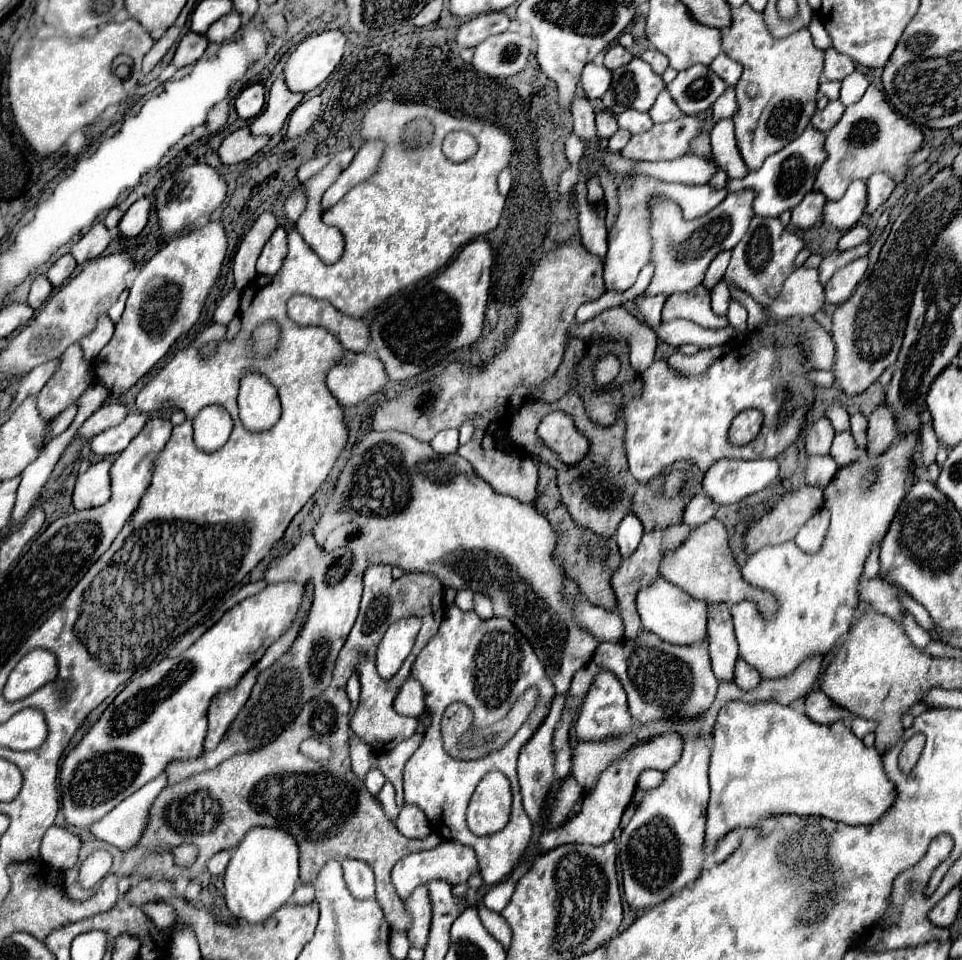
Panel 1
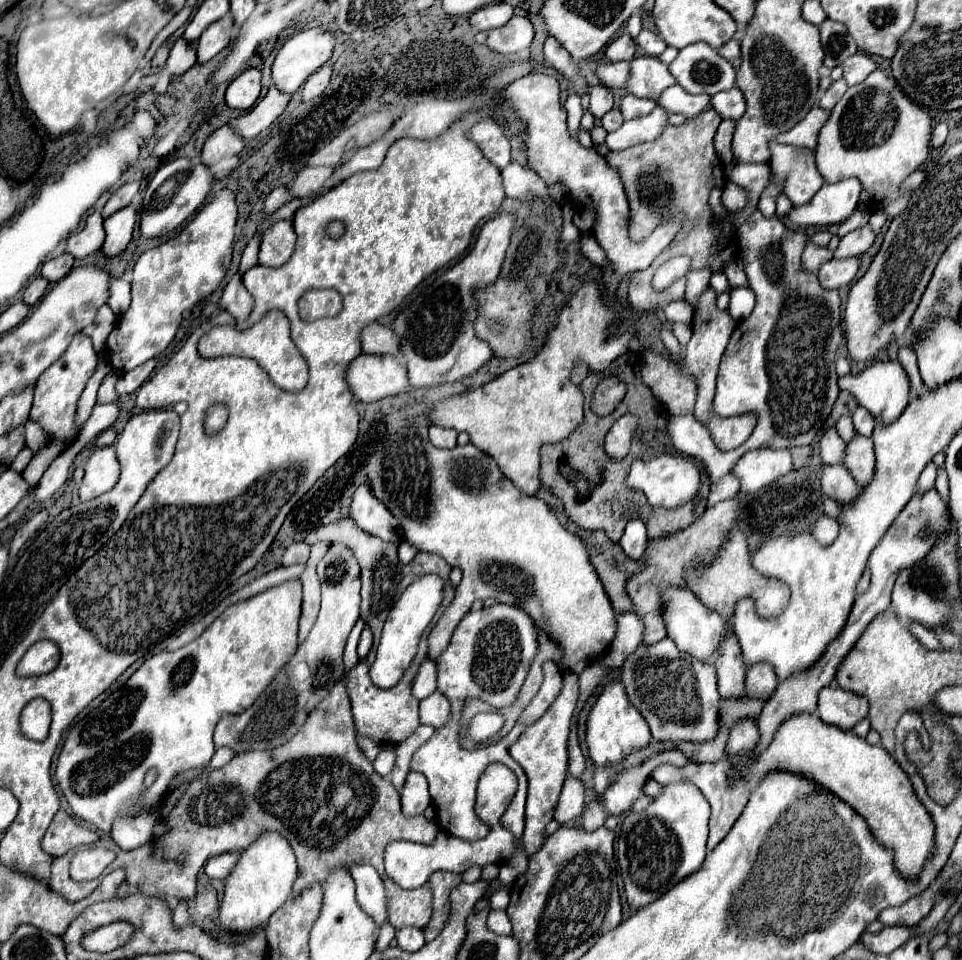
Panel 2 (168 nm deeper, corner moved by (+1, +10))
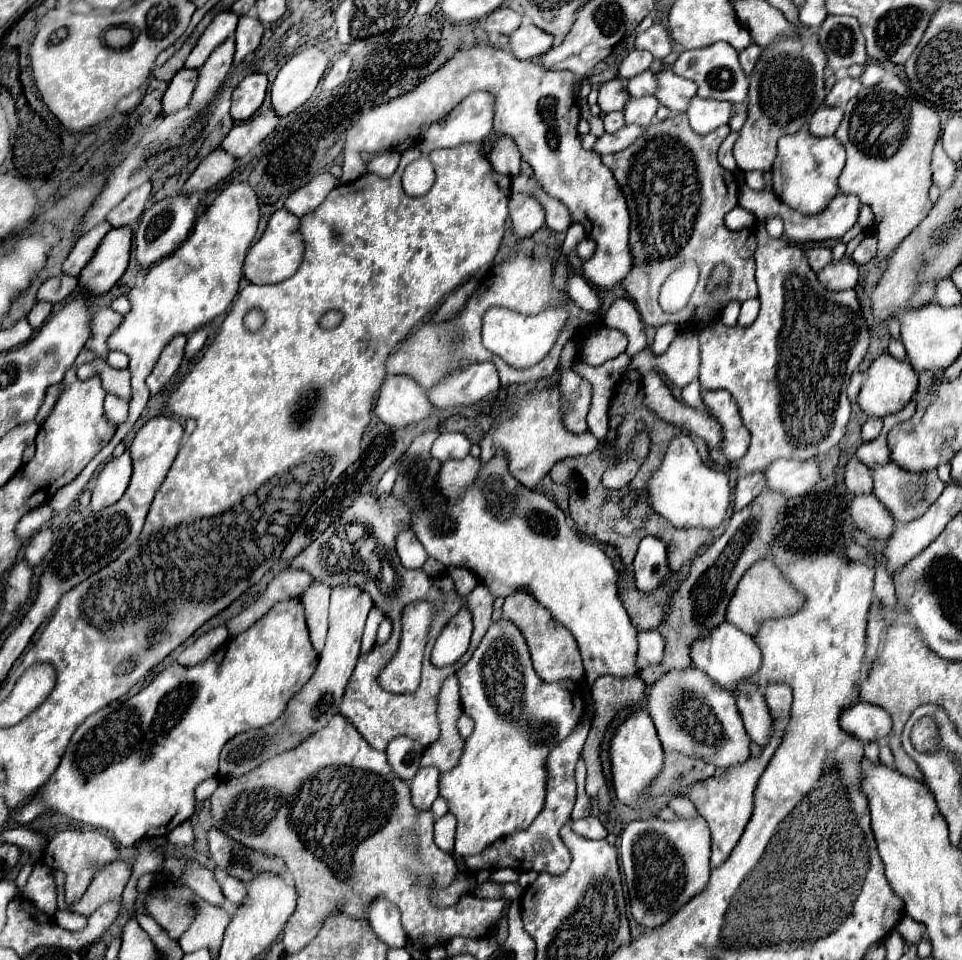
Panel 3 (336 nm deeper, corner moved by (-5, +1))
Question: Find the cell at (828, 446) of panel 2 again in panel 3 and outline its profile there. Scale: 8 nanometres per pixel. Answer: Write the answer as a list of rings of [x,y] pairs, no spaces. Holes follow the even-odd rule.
[[[850,457],[844,465],[844,483],[850,493],[870,493],[872,491],[872,479],[870,469],[856,461],[856,457]]]

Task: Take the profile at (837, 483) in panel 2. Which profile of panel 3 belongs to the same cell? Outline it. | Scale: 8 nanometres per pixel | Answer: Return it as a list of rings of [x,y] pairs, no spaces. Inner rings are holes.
[[[854,495],[848,513],[858,529],[874,539],[890,539],[894,531],[894,519],[890,511],[876,501],[874,495]]]

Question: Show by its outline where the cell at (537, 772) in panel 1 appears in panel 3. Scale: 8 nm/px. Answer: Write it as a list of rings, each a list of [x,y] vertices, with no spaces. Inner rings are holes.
[[[586,709],[580,723],[572,729],[572,733],[558,747],[554,747],[548,753],[548,759],[546,759],[546,771],[548,771],[546,801],[544,801],[542,811],[538,813],[538,817],[532,821],[532,825],[526,831],[498,839],[488,849],[484,849],[480,855],[464,859],[464,857],[454,853],[454,859],[462,861],[468,867],[468,871],[472,871],[472,873],[476,873],[480,869],[492,871],[492,869],[502,869],[502,867],[510,867],[510,869],[516,869],[516,871],[538,871],[538,873],[548,871],[552,875],[564,873],[570,865],[570,853],[564,847],[564,843],[560,841],[560,829],[570,819],[570,813],[572,813],[572,807],[574,807],[574,797],[576,797],[574,765],[580,759],[580,751],[582,751],[582,745],[588,737],[588,731],[590,731],[590,715],[588,715],[588,709]]]

